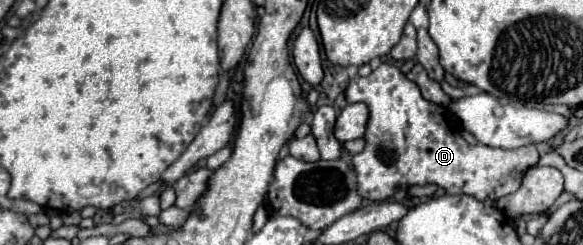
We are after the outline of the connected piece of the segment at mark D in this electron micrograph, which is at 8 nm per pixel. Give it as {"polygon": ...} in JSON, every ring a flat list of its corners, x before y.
{"polygon":[[381,63,371,75,367,77,353,77,345,91,347,103,365,103,369,107,369,121,365,129,365,149,357,155,353,155,351,163,357,173,357,193,361,193,363,199,371,201,385,201,387,197,393,197,399,185,427,185,435,183,443,187,449,195,453,193,465,193,471,197,493,199,497,201,503,195,509,195,519,189,521,179,529,167,533,167,539,159,539,153,535,145,525,145,517,149,495,149,487,145,467,145,467,141,461,137,461,125,451,117,451,111,443,105,435,105,427,99,423,99,417,83,409,81,399,67,391,63]]}

